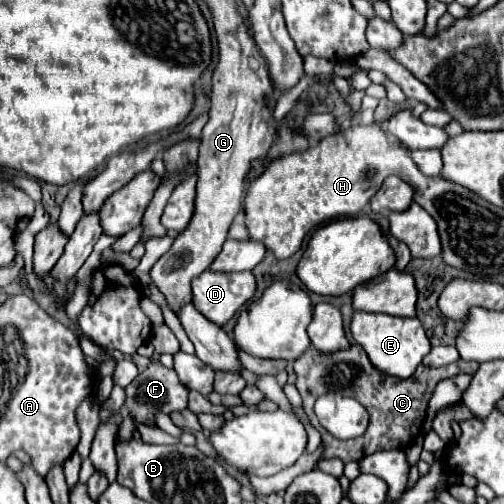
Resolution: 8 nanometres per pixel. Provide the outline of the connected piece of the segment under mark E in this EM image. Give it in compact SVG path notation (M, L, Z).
M355 312L351 322L351 332L355 342L363 346L369 360L375 368L389 376L409 378L421 360L429 354L431 344L429 338L417 318L399 318L389 314L371 314L371 312Z

